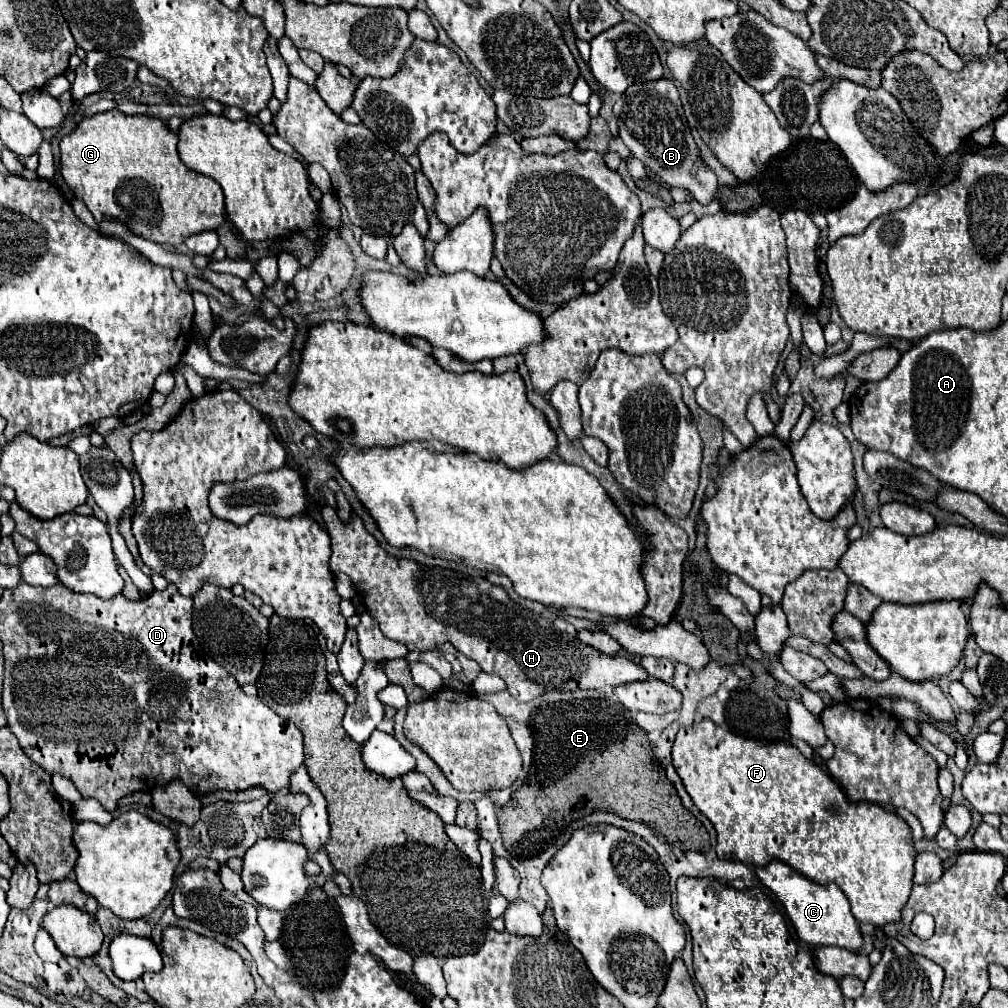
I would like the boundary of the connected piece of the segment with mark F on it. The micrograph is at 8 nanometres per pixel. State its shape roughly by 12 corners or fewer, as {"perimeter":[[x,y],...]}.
{"perimeter":[[703,719],[673,765],[719,859],[901,921],[911,829],[793,745]]}

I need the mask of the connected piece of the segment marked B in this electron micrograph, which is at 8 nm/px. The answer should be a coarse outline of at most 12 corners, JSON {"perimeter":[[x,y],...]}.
{"perimeter":[[669,79],[631,85],[619,137],[665,185],[717,195]]}

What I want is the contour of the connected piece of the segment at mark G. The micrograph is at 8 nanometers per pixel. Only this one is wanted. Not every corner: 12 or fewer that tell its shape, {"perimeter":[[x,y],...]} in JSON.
{"perimeter":[[103,111],[61,141],[95,221],[181,245],[217,229],[217,181],[163,119]]}

